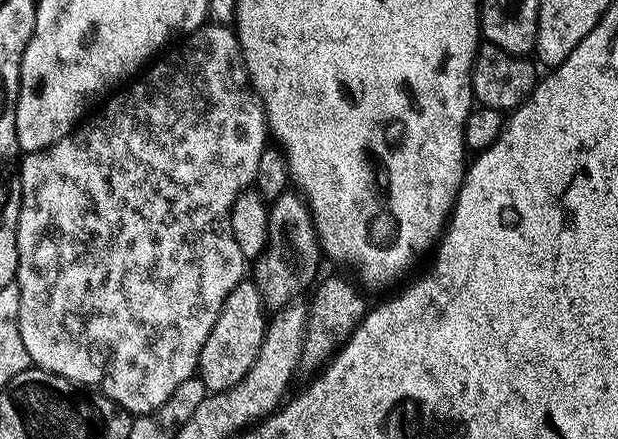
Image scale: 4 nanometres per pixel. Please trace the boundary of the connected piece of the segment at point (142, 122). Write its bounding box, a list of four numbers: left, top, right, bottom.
[17,22,269,414]

